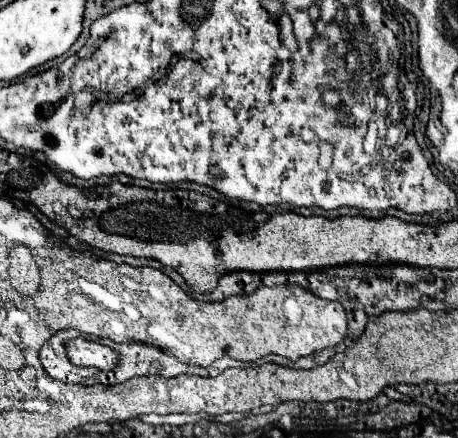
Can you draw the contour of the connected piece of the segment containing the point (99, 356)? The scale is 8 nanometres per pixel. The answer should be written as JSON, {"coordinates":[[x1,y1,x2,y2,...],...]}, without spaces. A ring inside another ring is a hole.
{"coordinates":[[82,336,66,342,66,356,74,366,94,366,100,370,114,370,120,362,120,354,116,350]]}

